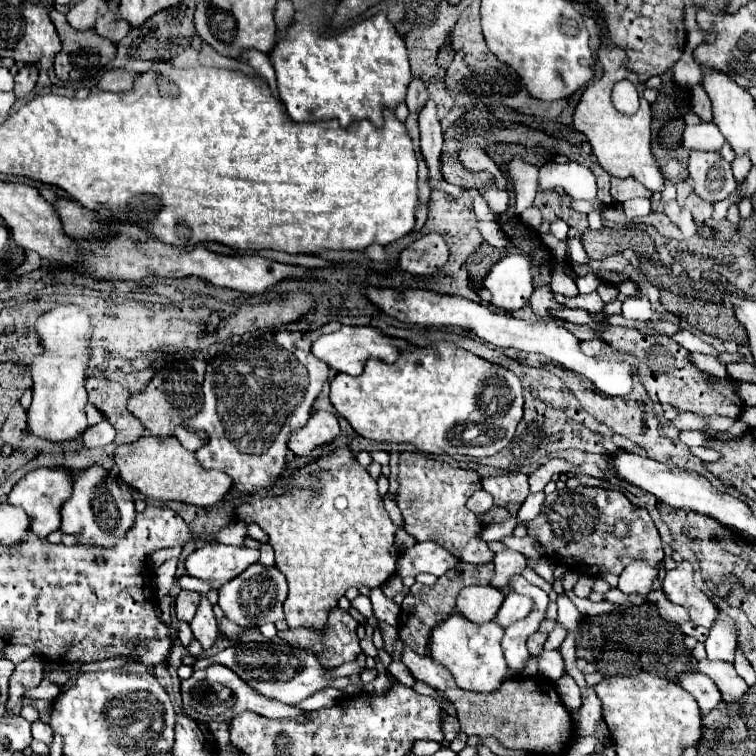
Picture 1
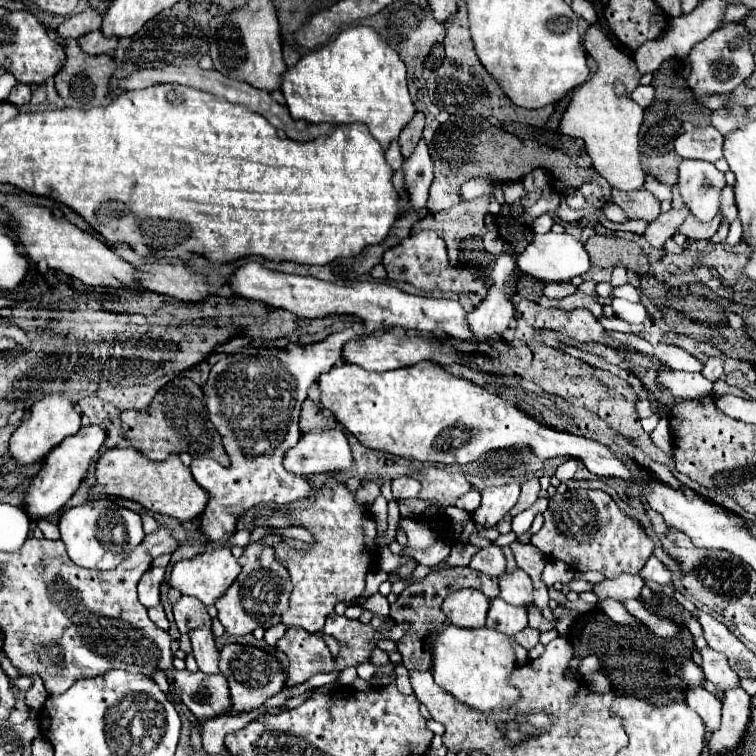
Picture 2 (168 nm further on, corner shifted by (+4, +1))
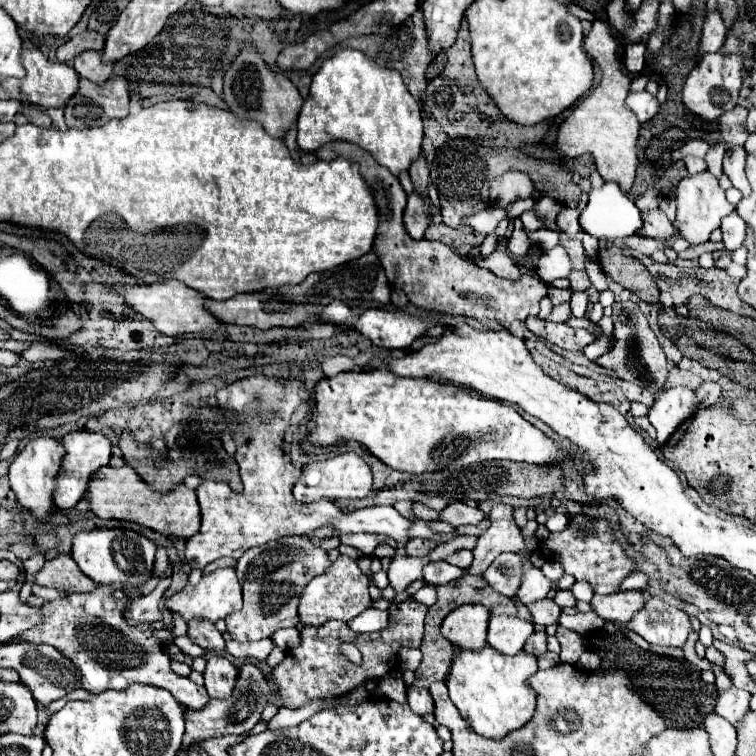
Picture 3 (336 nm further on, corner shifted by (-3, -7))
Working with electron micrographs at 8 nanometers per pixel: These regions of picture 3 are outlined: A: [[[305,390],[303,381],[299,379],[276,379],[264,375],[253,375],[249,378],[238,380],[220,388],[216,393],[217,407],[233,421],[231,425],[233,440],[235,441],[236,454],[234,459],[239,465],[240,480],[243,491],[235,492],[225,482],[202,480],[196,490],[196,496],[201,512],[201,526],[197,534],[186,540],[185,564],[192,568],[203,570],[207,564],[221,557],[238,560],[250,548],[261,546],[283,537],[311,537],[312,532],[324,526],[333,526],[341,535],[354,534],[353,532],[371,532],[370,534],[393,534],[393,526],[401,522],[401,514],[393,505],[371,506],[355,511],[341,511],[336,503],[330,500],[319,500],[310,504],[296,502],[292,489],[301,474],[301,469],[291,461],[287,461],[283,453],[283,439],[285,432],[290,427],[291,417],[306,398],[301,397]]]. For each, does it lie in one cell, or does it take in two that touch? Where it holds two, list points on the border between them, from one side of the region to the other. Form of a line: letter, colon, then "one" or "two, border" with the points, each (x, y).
A: one

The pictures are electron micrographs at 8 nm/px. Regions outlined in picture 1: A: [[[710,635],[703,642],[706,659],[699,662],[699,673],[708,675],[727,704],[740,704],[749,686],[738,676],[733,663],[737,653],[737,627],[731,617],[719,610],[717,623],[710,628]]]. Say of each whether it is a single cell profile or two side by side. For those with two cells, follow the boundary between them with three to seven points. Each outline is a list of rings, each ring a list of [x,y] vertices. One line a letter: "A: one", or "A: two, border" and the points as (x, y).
A: two, border (707, 657), (710, 661), (724, 661), (732, 665)

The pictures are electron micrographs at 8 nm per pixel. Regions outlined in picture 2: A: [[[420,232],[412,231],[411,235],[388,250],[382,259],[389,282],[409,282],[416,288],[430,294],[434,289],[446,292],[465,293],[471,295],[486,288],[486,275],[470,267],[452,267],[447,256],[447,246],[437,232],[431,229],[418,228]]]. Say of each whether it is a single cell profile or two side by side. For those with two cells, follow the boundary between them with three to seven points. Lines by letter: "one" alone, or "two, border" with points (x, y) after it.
A: one

